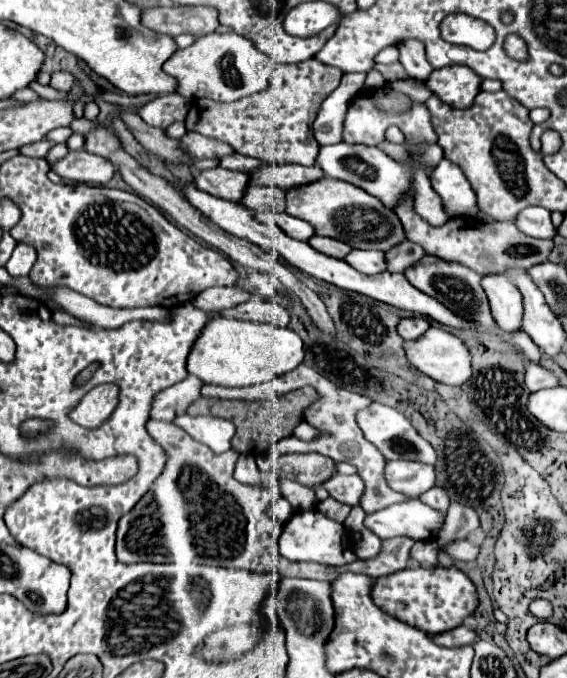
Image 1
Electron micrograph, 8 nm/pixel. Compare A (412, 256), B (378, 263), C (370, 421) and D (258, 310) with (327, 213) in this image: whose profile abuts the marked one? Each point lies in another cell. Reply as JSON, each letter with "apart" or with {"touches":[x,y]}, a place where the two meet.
{"A":{"touches":[395,245]},"B":{"touches":[369,249]},"C":"apart","D":"apart"}

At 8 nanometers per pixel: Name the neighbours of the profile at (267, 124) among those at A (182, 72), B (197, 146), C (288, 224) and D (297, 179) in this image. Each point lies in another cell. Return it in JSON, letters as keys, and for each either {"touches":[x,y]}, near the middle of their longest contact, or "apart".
{"A":{"touches":[248,94]},"B":{"touches":[213,139]},"C":"apart","D":{"touches":[289,163]}}

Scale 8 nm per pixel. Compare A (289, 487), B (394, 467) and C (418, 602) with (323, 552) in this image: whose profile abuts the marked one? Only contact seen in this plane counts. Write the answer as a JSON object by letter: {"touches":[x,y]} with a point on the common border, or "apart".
{"A":{"touches":[305,509]},"B":"apart","C":"apart"}

